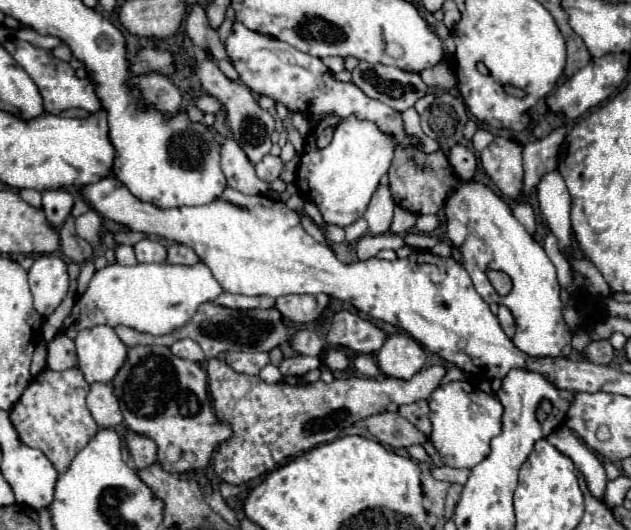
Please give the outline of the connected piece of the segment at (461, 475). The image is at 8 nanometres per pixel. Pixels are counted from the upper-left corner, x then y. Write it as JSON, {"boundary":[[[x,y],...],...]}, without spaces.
{"boundary":[[[435,467],[433,475],[441,481],[449,481],[449,483],[459,483],[463,485],[469,477],[469,469],[453,469],[453,467]]]}

